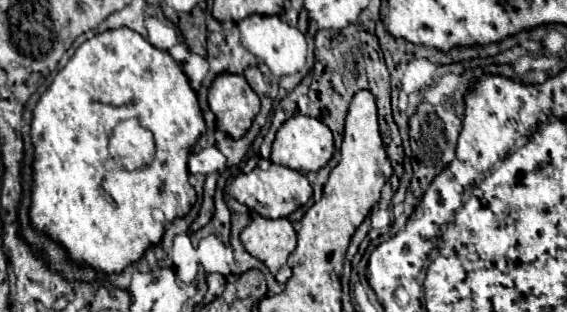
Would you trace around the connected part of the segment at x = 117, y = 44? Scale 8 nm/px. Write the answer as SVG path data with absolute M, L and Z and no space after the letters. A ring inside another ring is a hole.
M118 28L118 30L106 30L102 34L96 34L94 38L86 40L76 52L74 56L68 60L68 64L56 74L54 82L50 84L50 88L42 94L42 98L38 100L36 108L34 108L34 120L32 120L32 142L34 142L34 150L36 150L36 156L34 156L34 188L32 188L32 208L30 208L30 220L32 224L38 228L38 230L44 230L48 232L52 238L56 238L70 254L72 260L80 262L80 264L86 264L86 266L92 266L94 270L98 272L104 272L104 274L112 274L112 272L122 272L128 264L136 262L144 250L148 246L154 246L160 242L162 238L162 232L164 232L164 224L162 222L172 222L174 218L182 216L184 212L188 212L196 200L196 192L192 188L192 184L188 182L188 176L186 176L186 160L188 160L188 154L192 150L192 146L196 144L198 136L206 132L206 122L204 116L202 116L202 110L200 110L198 98L196 98L196 92L190 88L188 84L188 78L186 74L182 72L182 66L164 50L158 50L154 48L152 44L148 44L148 40L144 40L138 32L130 30L130 28ZM124 120L138 120L142 122L142 126L146 126L146 130L150 130L152 138L154 138L154 144L156 144L156 154L154 154L154 162L150 166L142 166L142 170L122 170L120 162L116 158L110 158L110 150L108 150L108 144L110 144L110 130L114 130L114 126L118 126L118 122L124 122Z

